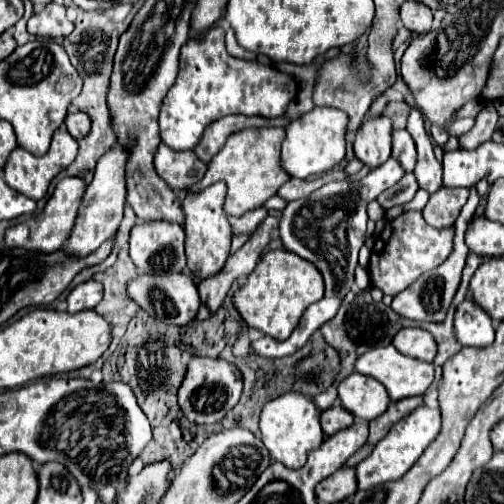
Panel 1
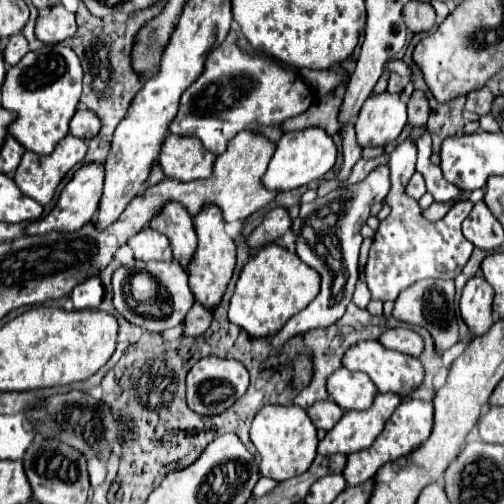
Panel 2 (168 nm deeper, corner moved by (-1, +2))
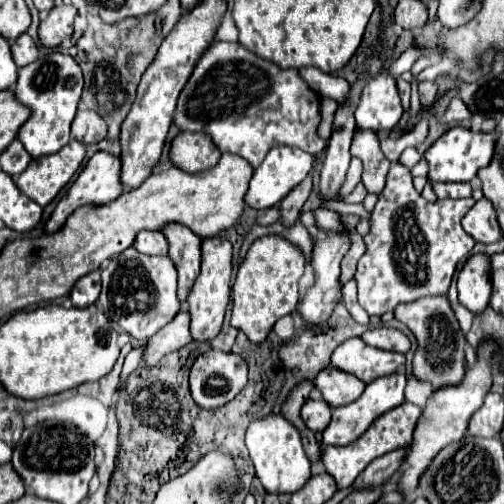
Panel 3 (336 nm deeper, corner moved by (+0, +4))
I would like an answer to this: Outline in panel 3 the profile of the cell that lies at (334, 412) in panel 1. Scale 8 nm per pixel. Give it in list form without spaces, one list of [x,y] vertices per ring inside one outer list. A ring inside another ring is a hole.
[[[308,399],[304,405],[302,405],[302,419],[306,423],[306,427],[310,431],[324,431],[330,423],[330,415],[332,415],[332,409],[324,405],[324,401],[314,401],[314,399]]]

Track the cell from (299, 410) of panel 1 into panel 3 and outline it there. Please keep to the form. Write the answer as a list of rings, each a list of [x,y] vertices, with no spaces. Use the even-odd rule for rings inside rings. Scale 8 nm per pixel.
[[[282,415],[254,419],[246,431],[246,447],[256,467],[256,477],[268,493],[290,495],[310,479],[310,459],[304,453],[300,433]]]

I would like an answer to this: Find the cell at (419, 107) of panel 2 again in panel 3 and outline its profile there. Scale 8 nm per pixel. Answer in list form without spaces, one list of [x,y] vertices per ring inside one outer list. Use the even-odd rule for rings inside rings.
[[[420,81],[420,103],[424,107],[432,105],[436,93],[438,93],[438,85],[434,81]]]

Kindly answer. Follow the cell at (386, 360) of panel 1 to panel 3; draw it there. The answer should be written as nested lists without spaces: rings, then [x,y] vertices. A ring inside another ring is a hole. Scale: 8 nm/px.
[[[360,337],[348,339],[332,353],[332,365],[370,383],[376,377],[394,373],[404,363],[404,355],[392,351],[378,351],[368,347]]]

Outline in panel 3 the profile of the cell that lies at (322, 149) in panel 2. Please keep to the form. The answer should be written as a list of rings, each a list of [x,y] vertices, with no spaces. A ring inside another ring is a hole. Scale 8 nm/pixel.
[[[278,145],[278,147],[270,149],[270,153],[262,161],[262,165],[258,169],[254,169],[254,175],[250,179],[250,189],[244,197],[246,205],[252,209],[270,209],[270,207],[278,205],[310,173],[312,163],[314,163],[314,155],[304,153],[298,147]]]

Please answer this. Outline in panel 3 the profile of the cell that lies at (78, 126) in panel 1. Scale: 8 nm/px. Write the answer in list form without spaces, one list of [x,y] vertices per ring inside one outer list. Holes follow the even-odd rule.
[[[78,111],[72,123],[72,137],[84,145],[98,143],[106,137],[106,123],[94,111]]]

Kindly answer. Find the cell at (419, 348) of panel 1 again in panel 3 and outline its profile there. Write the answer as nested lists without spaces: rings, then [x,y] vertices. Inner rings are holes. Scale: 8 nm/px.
[[[376,327],[372,331],[366,331],[364,335],[360,335],[360,339],[376,349],[384,349],[384,351],[396,351],[396,353],[406,353],[410,349],[410,341],[408,337],[394,329],[394,327]]]

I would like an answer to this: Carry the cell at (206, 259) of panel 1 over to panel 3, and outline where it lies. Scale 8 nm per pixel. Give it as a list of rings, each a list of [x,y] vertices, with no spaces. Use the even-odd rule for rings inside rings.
[[[204,239],[202,241],[202,273],[198,275],[190,295],[188,295],[188,313],[190,313],[190,335],[194,341],[210,341],[220,333],[224,313],[230,301],[232,291],[232,245],[226,239]]]

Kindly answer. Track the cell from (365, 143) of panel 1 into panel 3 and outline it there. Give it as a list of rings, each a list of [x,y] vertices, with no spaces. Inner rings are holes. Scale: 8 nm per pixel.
[[[386,73],[372,77],[360,93],[354,117],[362,129],[390,131],[402,117],[396,79]]]

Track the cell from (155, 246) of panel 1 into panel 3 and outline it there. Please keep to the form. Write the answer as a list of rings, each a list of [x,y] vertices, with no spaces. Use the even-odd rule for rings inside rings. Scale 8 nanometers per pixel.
[[[140,231],[134,247],[146,255],[168,255],[168,241],[162,231]]]

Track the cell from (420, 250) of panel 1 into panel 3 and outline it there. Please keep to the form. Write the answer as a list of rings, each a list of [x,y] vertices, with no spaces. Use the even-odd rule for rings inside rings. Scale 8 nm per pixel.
[[[392,163],[386,179],[386,187],[380,193],[380,199],[370,215],[370,231],[364,235],[366,253],[358,261],[356,283],[358,283],[358,301],[368,311],[368,315],[384,315],[394,311],[402,303],[412,303],[422,297],[446,295],[456,265],[462,257],[470,253],[474,247],[474,239],[462,229],[460,221],[464,213],[476,201],[470,199],[440,199],[440,205],[426,201],[412,185],[410,169],[402,169],[402,165]]]

